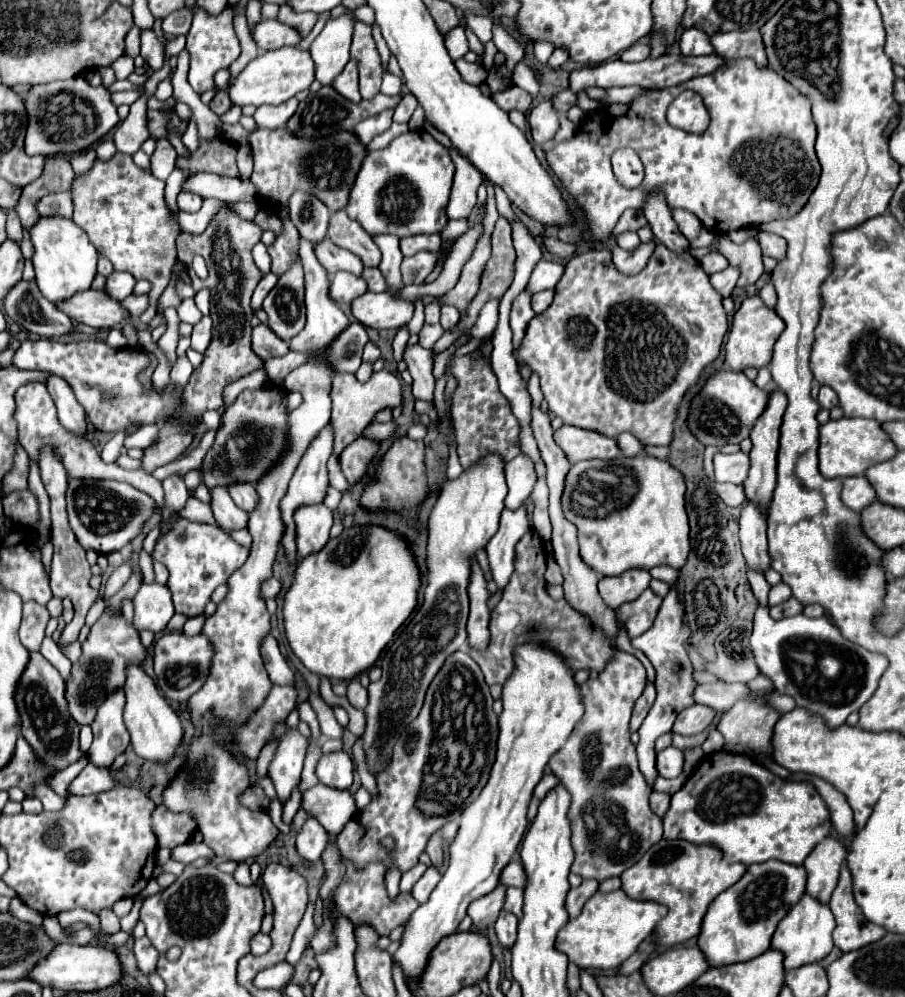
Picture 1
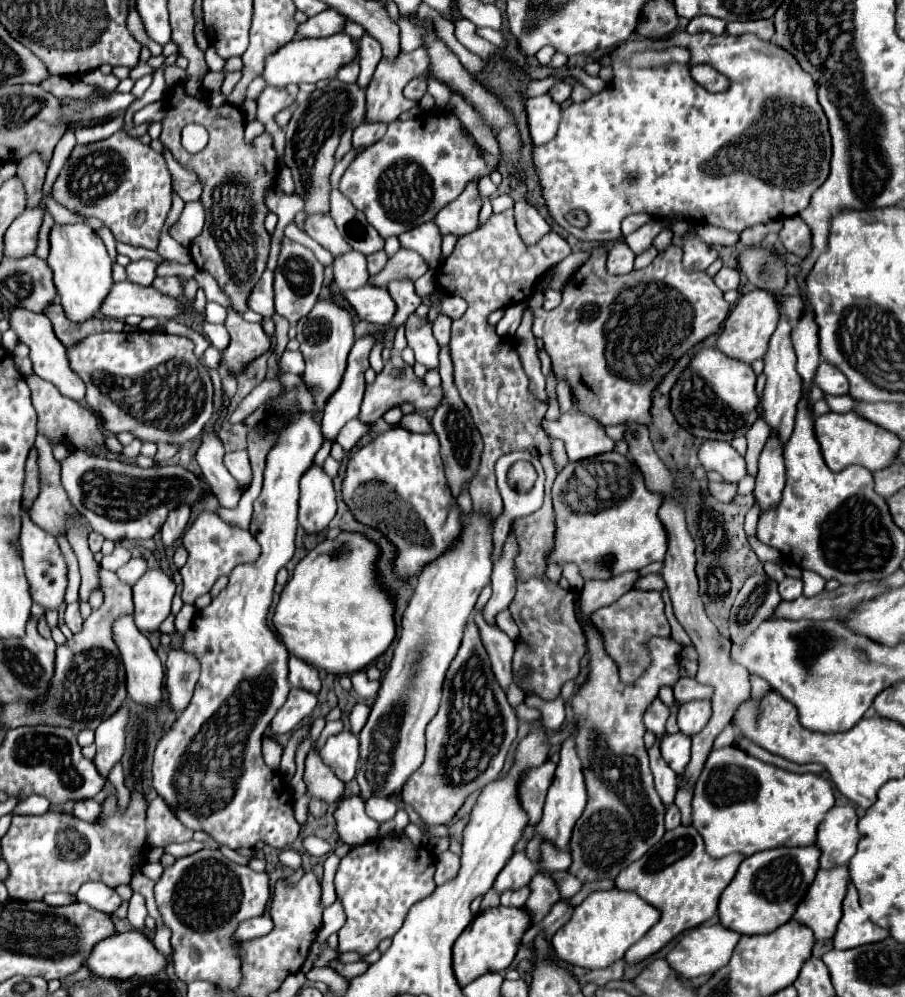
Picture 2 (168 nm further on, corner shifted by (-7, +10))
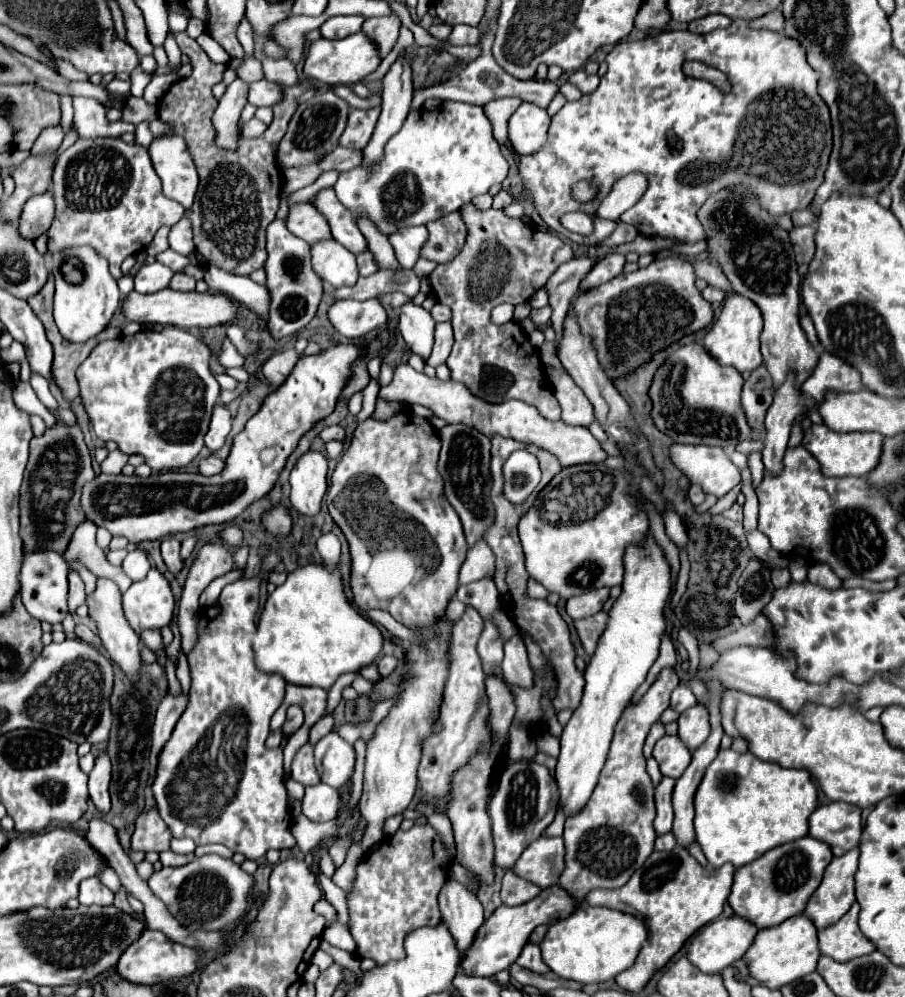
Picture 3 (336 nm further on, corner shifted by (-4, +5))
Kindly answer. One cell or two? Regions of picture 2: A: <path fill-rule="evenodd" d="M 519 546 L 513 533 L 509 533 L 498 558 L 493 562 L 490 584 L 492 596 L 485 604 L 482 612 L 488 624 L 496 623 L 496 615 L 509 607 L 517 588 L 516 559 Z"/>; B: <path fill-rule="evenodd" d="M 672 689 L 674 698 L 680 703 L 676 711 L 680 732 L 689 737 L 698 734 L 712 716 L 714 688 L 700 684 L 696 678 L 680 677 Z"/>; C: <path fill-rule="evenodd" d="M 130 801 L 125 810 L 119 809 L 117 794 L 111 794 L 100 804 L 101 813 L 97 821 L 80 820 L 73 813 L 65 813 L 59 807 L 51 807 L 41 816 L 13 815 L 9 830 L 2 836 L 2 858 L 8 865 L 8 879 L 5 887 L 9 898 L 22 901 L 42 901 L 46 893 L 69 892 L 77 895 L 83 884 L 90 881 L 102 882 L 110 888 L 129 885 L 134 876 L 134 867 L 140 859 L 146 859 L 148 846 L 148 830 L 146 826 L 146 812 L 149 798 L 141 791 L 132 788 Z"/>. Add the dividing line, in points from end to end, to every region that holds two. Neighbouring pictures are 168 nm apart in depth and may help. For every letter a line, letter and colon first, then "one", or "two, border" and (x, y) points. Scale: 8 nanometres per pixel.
A: one
B: two, border (710, 699), (690, 699), (680, 703)
C: one

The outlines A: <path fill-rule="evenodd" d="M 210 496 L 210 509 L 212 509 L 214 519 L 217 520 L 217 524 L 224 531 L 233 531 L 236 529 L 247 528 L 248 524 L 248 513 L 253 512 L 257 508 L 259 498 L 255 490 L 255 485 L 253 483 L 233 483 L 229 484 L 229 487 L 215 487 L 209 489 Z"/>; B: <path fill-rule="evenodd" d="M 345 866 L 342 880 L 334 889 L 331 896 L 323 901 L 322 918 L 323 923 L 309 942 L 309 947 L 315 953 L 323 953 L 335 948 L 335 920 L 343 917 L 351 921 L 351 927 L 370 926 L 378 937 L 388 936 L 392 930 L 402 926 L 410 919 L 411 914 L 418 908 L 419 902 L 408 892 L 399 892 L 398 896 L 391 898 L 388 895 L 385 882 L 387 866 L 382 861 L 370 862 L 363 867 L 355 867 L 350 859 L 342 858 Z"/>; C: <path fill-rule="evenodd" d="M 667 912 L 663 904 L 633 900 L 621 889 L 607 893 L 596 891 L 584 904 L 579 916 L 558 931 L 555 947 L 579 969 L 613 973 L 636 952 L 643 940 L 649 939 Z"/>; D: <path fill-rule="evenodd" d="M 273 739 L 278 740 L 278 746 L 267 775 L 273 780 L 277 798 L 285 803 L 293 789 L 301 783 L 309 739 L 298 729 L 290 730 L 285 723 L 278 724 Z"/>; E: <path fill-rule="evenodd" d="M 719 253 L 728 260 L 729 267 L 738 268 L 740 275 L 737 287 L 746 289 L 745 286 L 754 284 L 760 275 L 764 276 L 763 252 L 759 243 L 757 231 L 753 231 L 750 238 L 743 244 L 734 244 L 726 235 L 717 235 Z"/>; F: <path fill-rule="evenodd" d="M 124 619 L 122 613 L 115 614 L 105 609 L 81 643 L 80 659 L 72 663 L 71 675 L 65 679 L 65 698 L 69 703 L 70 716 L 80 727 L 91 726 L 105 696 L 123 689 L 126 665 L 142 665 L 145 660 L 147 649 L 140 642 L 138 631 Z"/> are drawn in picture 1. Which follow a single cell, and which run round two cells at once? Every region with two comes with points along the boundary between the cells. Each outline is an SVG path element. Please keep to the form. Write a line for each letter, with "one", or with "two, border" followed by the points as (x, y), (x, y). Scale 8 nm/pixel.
A: two, border (227, 487), (231, 499), (247, 513)
B: one
C: one
D: one
E: one
F: one

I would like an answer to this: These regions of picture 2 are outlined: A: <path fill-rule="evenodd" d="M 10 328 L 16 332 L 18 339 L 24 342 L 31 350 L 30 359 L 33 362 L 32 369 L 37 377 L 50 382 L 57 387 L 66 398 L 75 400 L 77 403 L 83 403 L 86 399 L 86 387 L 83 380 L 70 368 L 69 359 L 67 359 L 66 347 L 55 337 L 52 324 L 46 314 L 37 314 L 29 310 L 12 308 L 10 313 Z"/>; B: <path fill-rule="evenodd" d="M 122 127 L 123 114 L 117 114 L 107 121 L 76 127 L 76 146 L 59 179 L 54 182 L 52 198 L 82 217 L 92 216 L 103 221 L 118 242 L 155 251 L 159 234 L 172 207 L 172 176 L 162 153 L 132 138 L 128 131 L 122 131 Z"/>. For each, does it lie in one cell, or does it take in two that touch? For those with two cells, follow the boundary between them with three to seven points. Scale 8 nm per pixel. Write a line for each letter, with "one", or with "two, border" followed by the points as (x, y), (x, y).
A: one
B: two, border (121, 131), (117, 130), (107, 137), (91, 143), (76, 145)

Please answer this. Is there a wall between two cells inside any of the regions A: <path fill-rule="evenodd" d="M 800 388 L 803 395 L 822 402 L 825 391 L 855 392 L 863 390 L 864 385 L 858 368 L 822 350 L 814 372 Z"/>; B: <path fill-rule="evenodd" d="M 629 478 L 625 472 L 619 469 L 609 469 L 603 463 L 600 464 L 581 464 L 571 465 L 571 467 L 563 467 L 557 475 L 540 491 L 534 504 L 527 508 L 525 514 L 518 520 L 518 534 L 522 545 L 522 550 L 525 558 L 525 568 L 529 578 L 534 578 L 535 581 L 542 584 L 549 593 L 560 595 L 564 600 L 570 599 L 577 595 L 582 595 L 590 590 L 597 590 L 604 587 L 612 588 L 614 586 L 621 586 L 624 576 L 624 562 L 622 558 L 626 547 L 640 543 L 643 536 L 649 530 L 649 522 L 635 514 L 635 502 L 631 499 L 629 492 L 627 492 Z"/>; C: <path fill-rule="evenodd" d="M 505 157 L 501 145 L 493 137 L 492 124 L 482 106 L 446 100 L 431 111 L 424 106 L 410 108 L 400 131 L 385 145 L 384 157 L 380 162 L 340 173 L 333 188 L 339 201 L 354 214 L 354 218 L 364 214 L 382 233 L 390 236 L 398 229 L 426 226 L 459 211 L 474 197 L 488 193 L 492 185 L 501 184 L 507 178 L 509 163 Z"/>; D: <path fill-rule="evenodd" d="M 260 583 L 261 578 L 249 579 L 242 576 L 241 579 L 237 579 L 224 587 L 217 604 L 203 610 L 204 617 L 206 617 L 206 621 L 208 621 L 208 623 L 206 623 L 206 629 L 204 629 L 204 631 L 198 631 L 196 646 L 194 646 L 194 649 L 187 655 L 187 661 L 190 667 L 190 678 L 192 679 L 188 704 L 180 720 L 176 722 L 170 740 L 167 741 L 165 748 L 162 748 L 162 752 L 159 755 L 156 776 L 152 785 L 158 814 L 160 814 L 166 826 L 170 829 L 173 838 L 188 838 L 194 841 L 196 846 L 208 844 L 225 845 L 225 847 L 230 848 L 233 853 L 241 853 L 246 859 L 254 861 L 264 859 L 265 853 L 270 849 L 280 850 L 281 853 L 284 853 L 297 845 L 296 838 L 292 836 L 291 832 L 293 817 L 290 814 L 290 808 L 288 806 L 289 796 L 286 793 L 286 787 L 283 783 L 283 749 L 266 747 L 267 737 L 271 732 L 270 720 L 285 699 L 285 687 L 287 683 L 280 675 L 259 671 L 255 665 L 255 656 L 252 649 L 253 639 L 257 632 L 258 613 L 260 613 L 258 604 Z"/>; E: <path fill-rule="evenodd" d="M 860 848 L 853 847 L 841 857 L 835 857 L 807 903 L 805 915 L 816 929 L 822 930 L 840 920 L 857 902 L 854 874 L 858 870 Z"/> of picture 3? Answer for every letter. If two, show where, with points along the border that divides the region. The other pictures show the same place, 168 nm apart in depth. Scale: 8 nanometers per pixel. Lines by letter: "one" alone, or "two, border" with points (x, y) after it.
A: one
B: one
C: one
D: one
E: one

